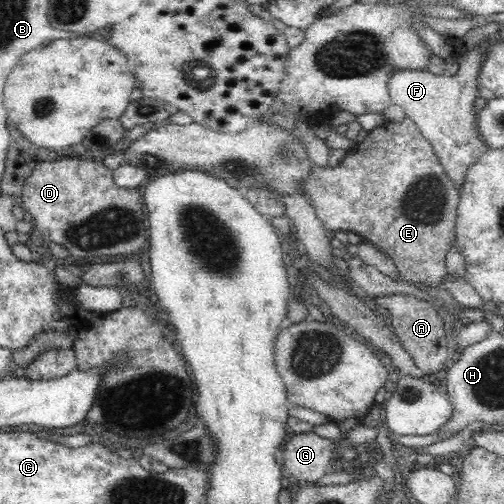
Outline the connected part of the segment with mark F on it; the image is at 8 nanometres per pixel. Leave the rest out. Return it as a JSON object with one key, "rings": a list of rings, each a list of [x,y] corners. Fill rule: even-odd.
{"rings":[[[475,46],[473,50],[457,59],[459,69],[454,78],[445,75],[436,76],[428,70],[394,68],[387,83],[390,102],[403,108],[405,116],[415,122],[419,131],[432,144],[436,157],[459,190],[470,165],[474,165],[489,150],[481,136],[478,136],[476,121],[474,121],[476,111],[472,105],[479,97],[476,84],[482,62],[483,50]]]}

